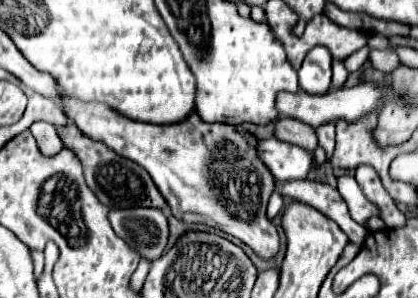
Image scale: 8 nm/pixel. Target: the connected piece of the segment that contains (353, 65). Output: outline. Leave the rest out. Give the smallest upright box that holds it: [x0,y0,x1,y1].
[345,46,369,72]

